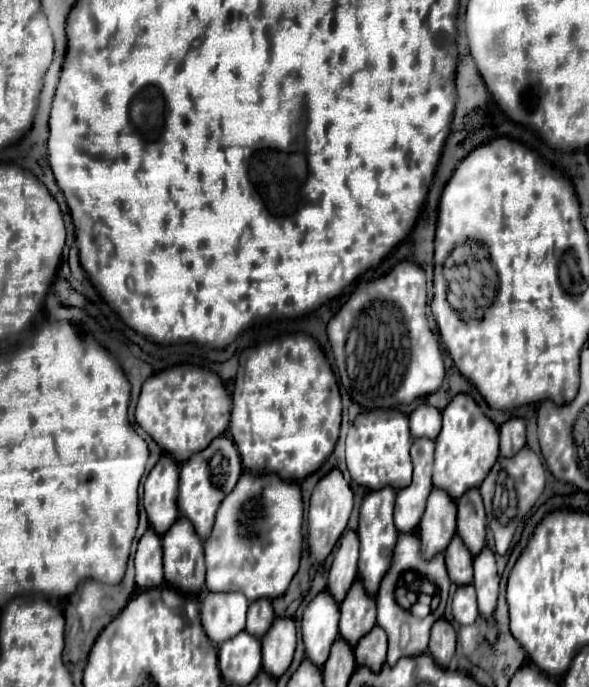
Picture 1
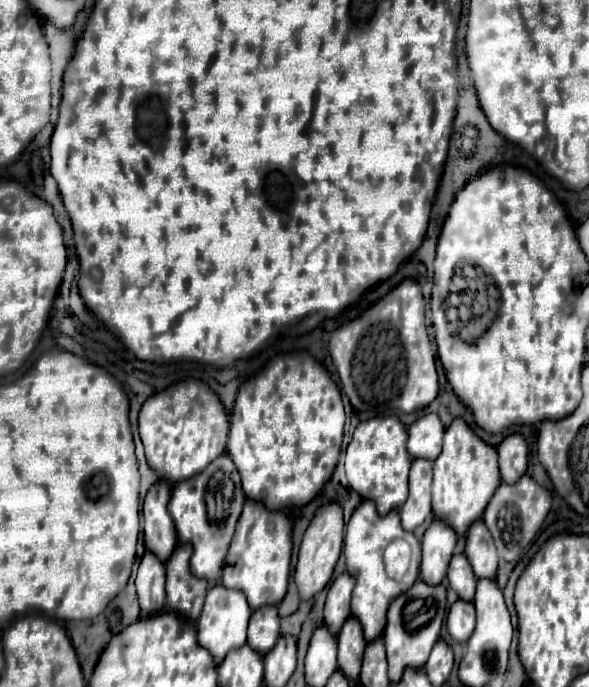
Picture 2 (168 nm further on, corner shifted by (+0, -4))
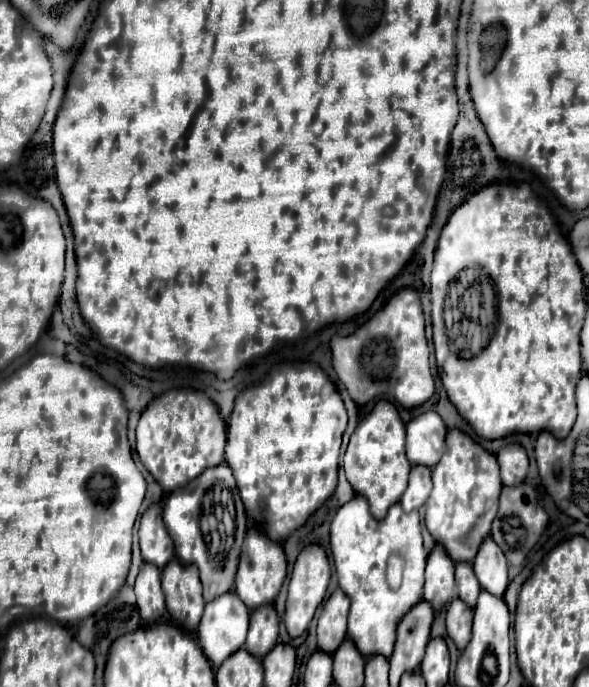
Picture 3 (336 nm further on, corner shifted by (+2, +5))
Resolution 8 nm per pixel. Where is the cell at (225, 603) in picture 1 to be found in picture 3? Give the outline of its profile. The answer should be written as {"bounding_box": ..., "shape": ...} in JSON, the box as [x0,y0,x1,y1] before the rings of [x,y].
{"bounding_box":[197,591,249,669],"shape":[[[235,591],[223,593],[223,597],[217,597],[215,601],[209,601],[205,605],[205,613],[199,621],[197,627],[197,637],[203,653],[211,661],[211,665],[217,669],[231,653],[243,647],[245,637],[247,637],[247,627],[249,627],[249,609],[239,601],[239,595]]]}

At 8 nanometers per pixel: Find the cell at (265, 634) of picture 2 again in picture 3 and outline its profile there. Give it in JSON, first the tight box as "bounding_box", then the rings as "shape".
{"bounding_box":[245,605,279,657],"shape":[[[263,605],[251,611],[251,629],[245,641],[245,649],[255,657],[265,657],[277,643],[279,617],[273,605]]]}

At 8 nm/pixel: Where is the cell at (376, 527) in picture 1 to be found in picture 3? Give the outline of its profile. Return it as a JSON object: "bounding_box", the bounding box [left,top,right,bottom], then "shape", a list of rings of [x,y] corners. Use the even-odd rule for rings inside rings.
{"bounding_box":[331,495,427,657],"shape":[[[355,495],[349,503],[345,503],[333,523],[331,523],[331,551],[333,551],[333,561],[335,561],[335,569],[337,569],[337,577],[339,577],[339,587],[349,595],[351,599],[351,609],[349,609],[349,637],[355,641],[355,647],[365,655],[385,655],[389,657],[393,651],[393,643],[395,643],[395,627],[397,621],[403,617],[403,613],[407,613],[407,609],[411,609],[421,597],[423,597],[423,571],[425,571],[425,559],[427,559],[427,551],[423,547],[423,539],[421,539],[421,525],[419,525],[419,513],[405,513],[401,509],[399,503],[395,503],[387,517],[383,521],[375,521],[375,517],[371,517],[369,513],[369,505],[367,499],[363,495]],[[391,551],[399,551],[405,557],[405,573],[403,573],[403,583],[399,589],[391,589],[387,585],[385,579],[385,565],[387,565],[387,557]]]}

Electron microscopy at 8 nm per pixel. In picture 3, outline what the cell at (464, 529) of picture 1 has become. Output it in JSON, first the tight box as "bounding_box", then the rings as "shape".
{"bounding_box":[473,537,509,597],"shape":[[[491,537],[483,539],[483,545],[479,547],[475,561],[473,561],[473,571],[483,589],[487,589],[489,593],[497,597],[503,597],[509,585],[507,559],[503,557],[503,551],[499,549],[499,545],[491,541]]]}

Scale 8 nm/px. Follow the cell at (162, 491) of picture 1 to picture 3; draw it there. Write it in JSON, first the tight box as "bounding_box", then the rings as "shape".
{"bounding_box":[139,503,175,569],"shape":[[[153,503],[141,517],[139,525],[139,543],[141,543],[141,555],[145,563],[153,563],[159,569],[163,569],[175,555],[175,549],[171,549],[171,537],[167,533],[167,527],[163,525],[163,507],[161,503]]]}

